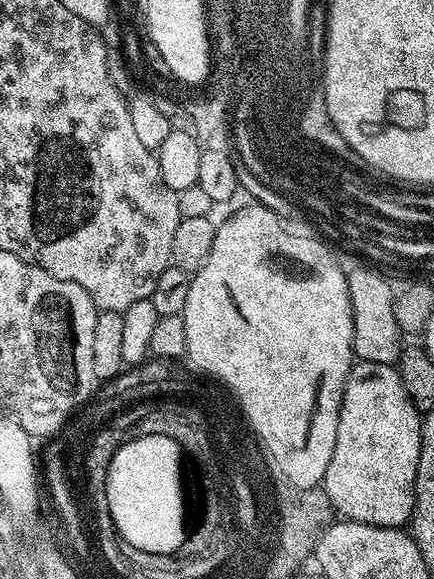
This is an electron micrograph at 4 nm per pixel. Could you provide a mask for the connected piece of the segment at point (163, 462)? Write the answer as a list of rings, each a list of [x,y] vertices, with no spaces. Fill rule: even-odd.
[[[169,436],[166,440],[148,440],[145,442],[131,441],[131,448],[125,448],[116,459],[116,466],[109,466],[108,479],[104,486],[104,497],[106,499],[106,514],[112,518],[113,524],[121,539],[125,543],[140,549],[144,553],[150,552],[172,552],[172,546],[182,544],[186,537],[186,476],[176,466],[176,450],[180,447],[179,441],[175,437]]]

